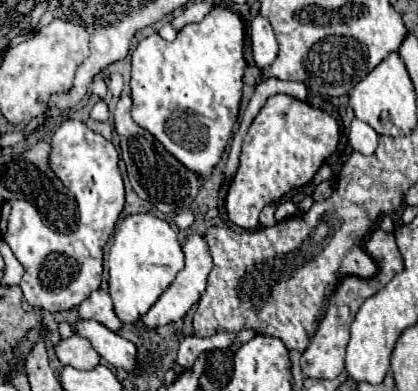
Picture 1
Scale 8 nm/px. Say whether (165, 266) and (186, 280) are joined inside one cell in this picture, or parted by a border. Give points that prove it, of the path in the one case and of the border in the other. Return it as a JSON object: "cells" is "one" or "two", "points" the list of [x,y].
{"cells":"two","points":[[141,320],[142,316],[154,306],[158,298],[174,282],[178,272],[185,268],[182,242]]}

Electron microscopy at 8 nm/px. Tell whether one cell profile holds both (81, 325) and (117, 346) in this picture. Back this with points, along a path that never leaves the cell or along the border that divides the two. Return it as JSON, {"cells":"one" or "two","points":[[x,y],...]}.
{"cells":"one","points":[[100,333]]}

